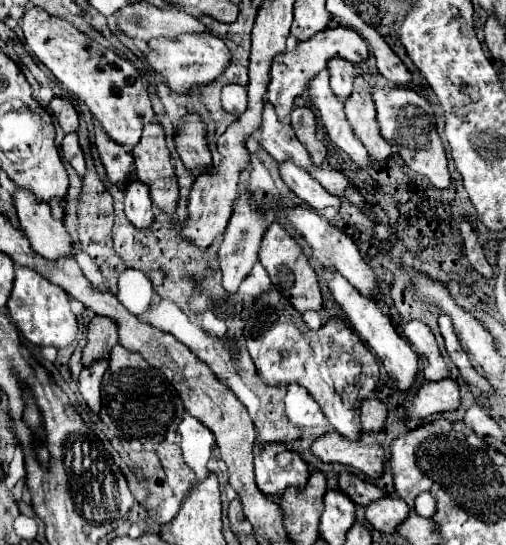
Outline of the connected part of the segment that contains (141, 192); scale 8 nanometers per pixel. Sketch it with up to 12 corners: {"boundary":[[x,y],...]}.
{"boundary":[[126,184],[126,218],[146,230],[154,222],[148,186]]}

